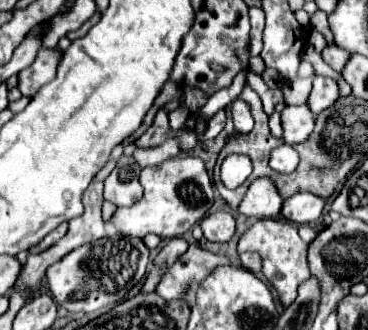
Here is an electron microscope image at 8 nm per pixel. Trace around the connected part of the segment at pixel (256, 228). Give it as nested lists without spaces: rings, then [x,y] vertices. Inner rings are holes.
[[[265,218],[257,220],[241,238],[237,244],[237,251],[257,252],[263,260],[263,274],[271,282],[271,286],[277,290],[283,306],[287,308],[289,302],[297,296],[297,286],[309,278],[309,266],[307,266],[307,244],[299,238],[297,226],[293,226],[287,220],[281,218]]]

